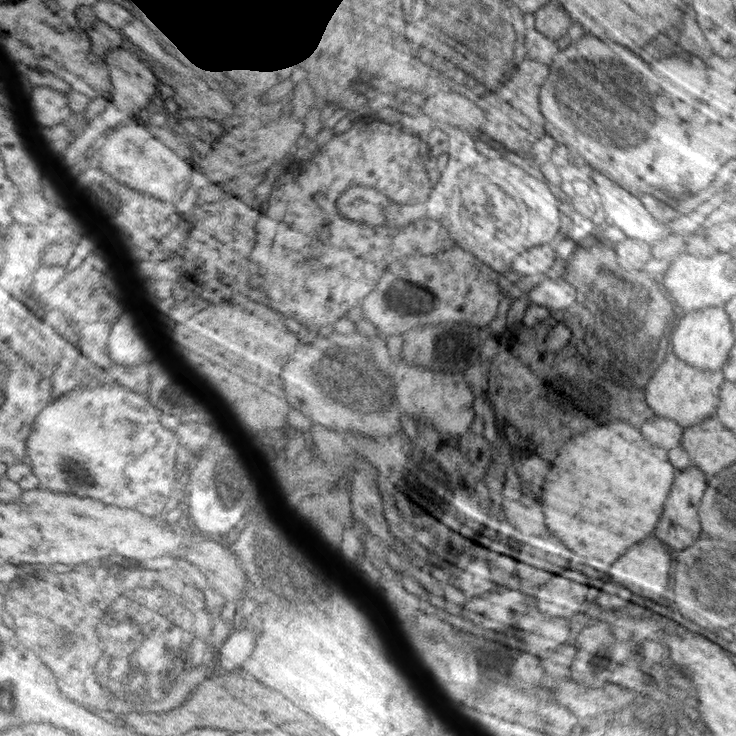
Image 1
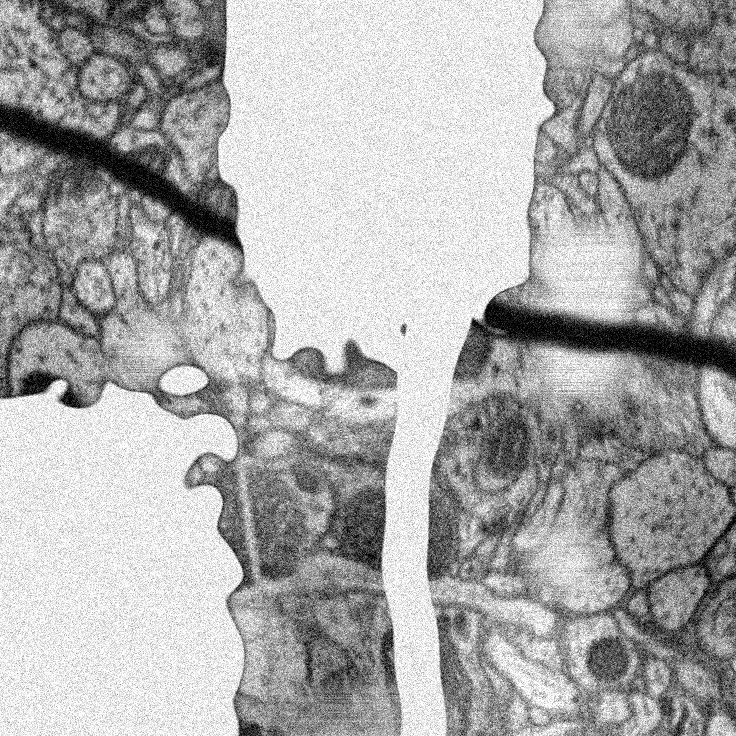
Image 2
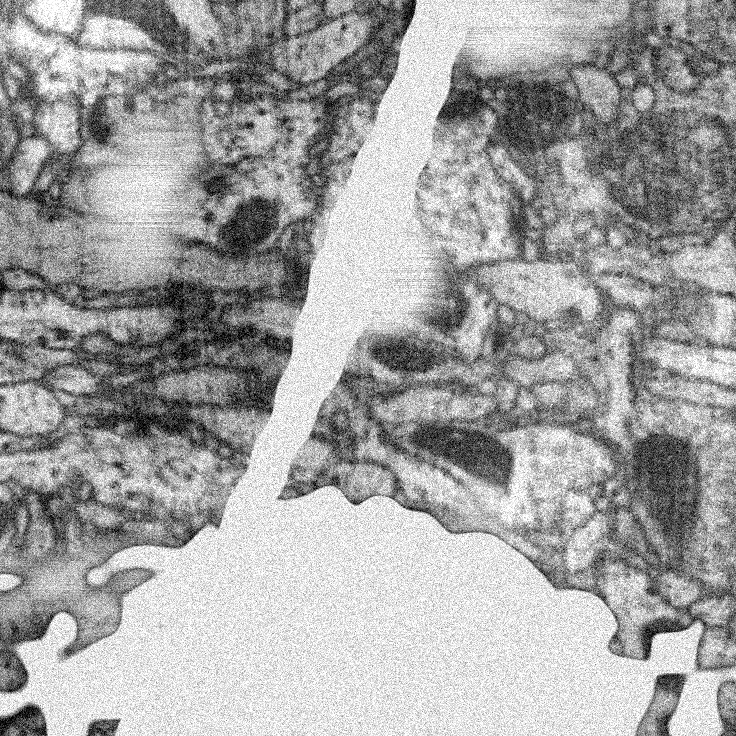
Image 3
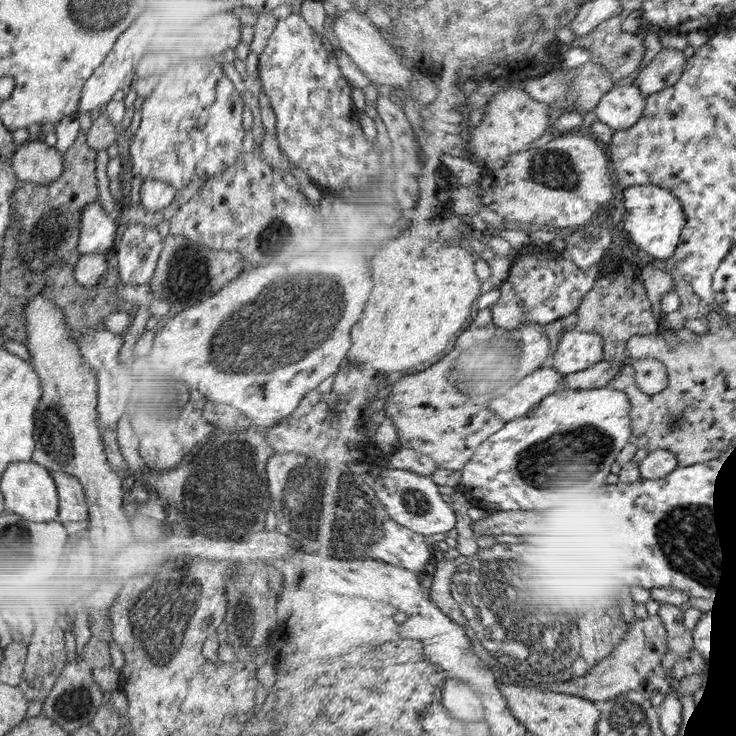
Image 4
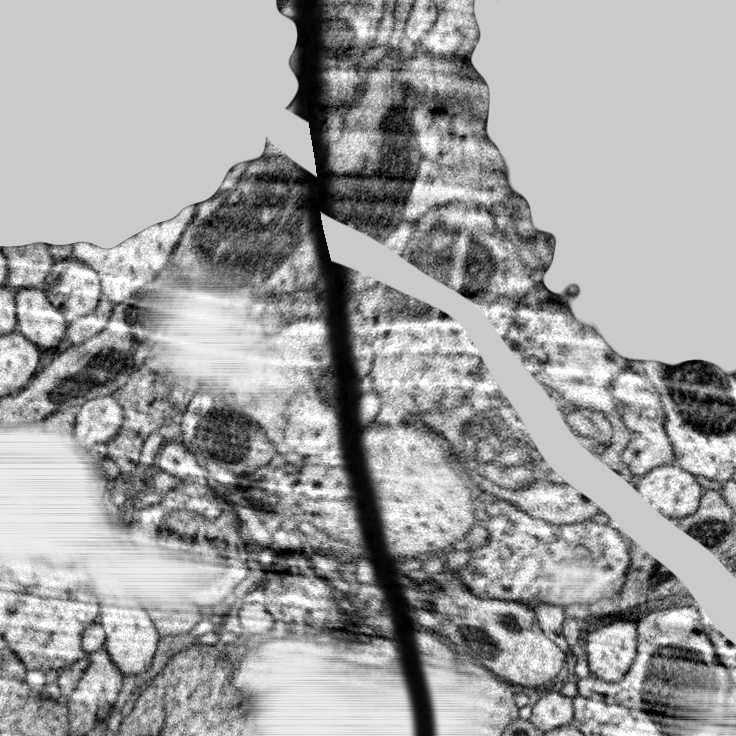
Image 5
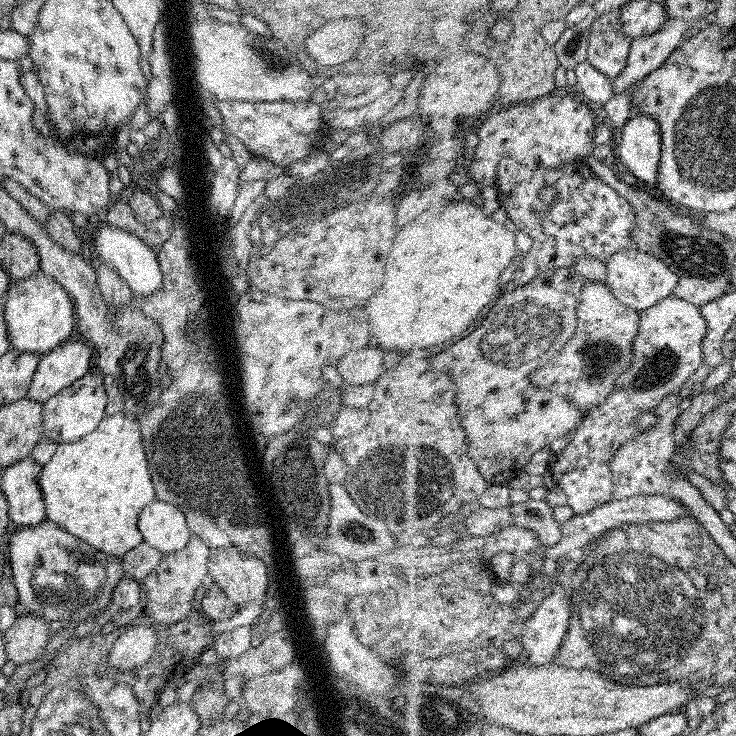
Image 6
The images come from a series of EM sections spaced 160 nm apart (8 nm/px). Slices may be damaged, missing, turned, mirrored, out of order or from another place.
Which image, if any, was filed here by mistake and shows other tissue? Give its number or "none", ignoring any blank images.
3

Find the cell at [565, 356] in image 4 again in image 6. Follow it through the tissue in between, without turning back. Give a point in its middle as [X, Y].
[640, 279]

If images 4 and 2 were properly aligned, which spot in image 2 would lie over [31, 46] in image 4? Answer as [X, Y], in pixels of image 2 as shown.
[697, 200]

